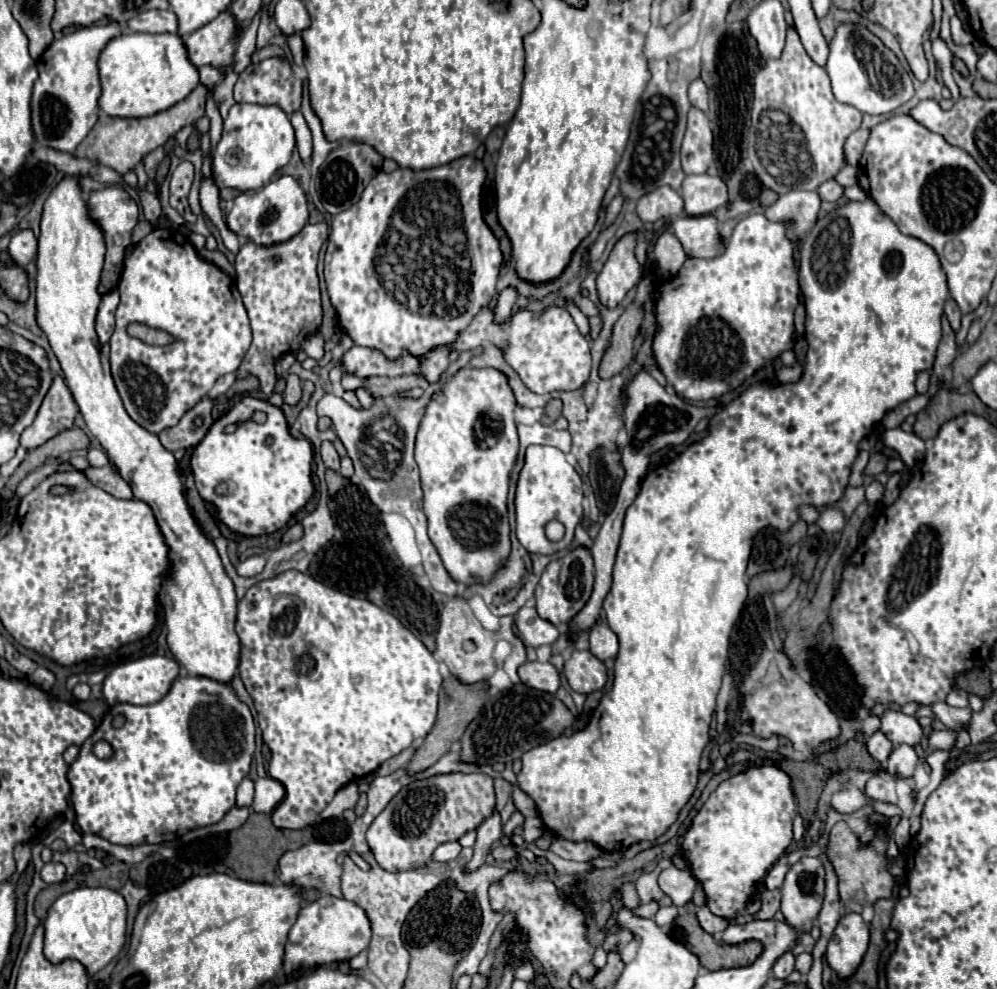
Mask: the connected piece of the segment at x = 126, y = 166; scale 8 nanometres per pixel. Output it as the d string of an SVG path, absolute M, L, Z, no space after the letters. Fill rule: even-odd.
M199 84L185 100L177 102L175 106L171 106L165 112L159 112L159 114L147 116L147 118L113 118L113 116L101 114L99 120L97 120L97 124L89 132L89 136L77 146L75 156L89 158L89 160L97 160L103 166L109 166L115 172L125 174L127 170L135 168L149 152L153 152L155 148L163 146L183 126L199 124L201 120L205 120L207 118L205 116L205 100L207 100L207 94L209 94L209 88L205 88L203 84Z

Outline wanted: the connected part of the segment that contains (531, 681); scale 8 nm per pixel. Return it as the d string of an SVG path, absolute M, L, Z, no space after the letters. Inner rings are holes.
M525 662L519 668L519 678L525 686L537 688L537 690L549 692L549 694L555 694L561 688L559 672L549 662Z

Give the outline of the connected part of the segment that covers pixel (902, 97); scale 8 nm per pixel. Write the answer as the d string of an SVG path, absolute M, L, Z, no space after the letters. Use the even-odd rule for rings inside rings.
M839 26L837 34L829 46L829 60L827 60L827 74L831 78L831 88L833 94L839 102L843 104L851 104L857 110L861 110L863 114L889 114L893 110L897 110L899 106L903 106L905 102L909 102L913 98L913 82L909 78L909 74L903 70L903 66L899 64L899 60L895 58L893 52L889 52L889 48L885 48L881 42L877 42L877 52L883 64L883 72L879 74L877 84L873 84L873 80L869 78L869 72L865 68L865 62L857 58L855 54L855 42L851 38L851 30L849 26Z

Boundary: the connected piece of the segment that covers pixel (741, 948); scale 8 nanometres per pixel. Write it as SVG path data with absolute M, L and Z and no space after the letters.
M687 904L685 914L677 918L677 926L685 932L683 944L701 960L701 966L705 970L721 970L721 968L741 968L753 964L763 952L761 942L743 942L737 946L727 946L721 942L715 942L713 936L709 936L695 918L695 906Z

